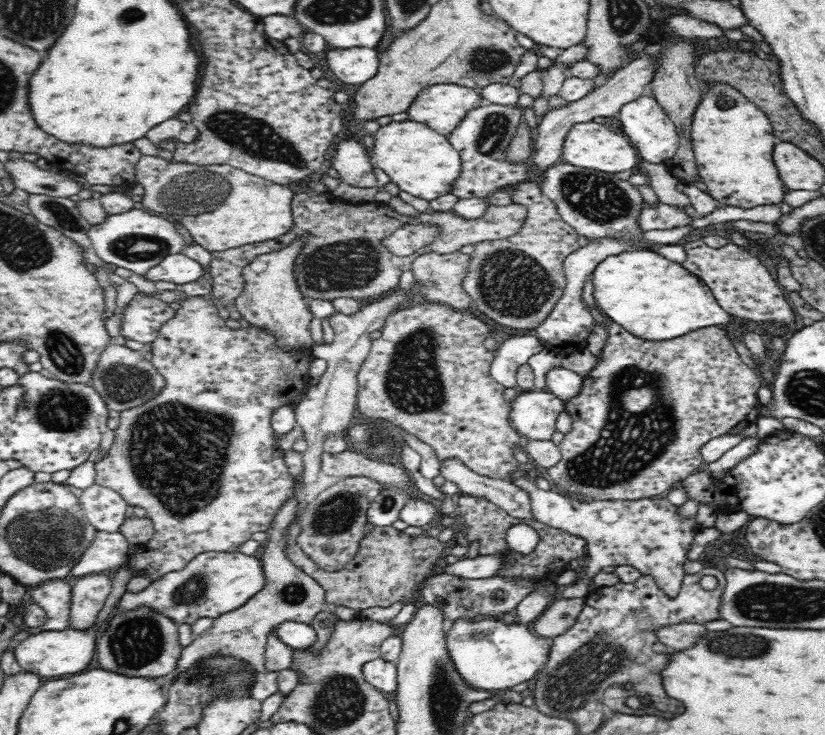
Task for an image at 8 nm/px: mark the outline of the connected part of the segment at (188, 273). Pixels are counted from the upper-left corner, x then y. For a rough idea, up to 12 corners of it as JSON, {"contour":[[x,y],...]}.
{"contour":[[184,253],[165,256],[145,278],[183,285],[202,278],[203,266]]}

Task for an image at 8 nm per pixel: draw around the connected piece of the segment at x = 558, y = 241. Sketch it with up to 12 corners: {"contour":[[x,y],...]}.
{"contour":[[538,183],[508,238],[473,244],[462,286],[502,326],[540,326],[579,249]]}

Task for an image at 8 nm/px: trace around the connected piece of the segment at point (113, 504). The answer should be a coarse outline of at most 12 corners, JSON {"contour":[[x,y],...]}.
{"contour":[[94,484],[79,503],[88,522],[118,532],[128,503],[115,490]]}

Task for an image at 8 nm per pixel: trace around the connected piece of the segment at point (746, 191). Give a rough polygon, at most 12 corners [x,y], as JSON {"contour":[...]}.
{"contour":[[724,81],[702,85],[696,168],[722,205],[778,204],[770,119]]}

